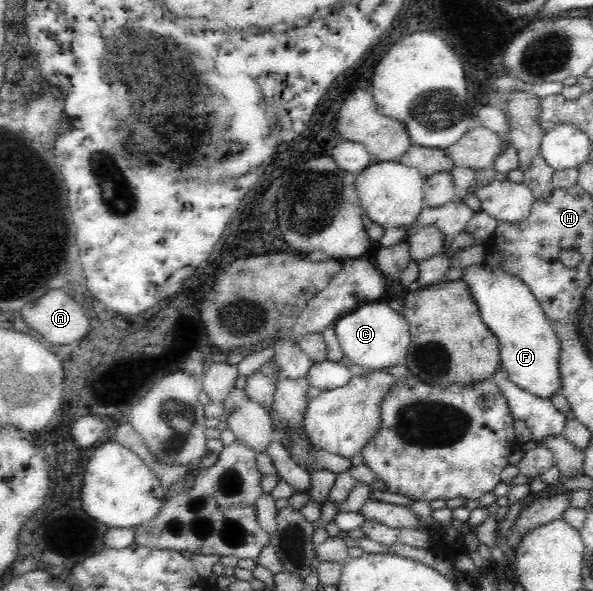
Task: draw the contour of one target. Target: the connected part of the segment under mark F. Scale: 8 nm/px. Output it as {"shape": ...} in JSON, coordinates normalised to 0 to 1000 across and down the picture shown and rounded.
{"shape":[[[818,442],[811,445],[804,457],[798,457],[798,452],[786,452],[782,459],[786,459],[786,465],[777,472],[788,477],[791,494],[794,494],[798,508],[804,511],[804,521],[808,521],[813,543],[840,575],[843,585],[843,618],[858,629],[858,641],[879,658],[912,675],[927,677],[946,658],[946,633],[943,631],[941,609],[944,587],[939,565],[936,565],[936,558],[929,552],[929,543],[922,540],[906,504],[875,470],[858,467],[845,459],[828,460],[820,452]]]}

